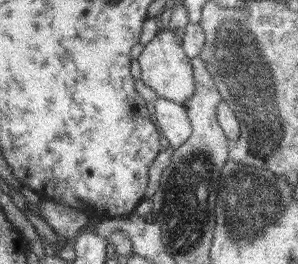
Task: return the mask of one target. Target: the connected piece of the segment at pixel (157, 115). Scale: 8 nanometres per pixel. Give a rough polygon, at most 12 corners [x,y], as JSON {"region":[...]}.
{"region":[[158,97],[152,118],[174,150],[191,136],[183,105]]}

